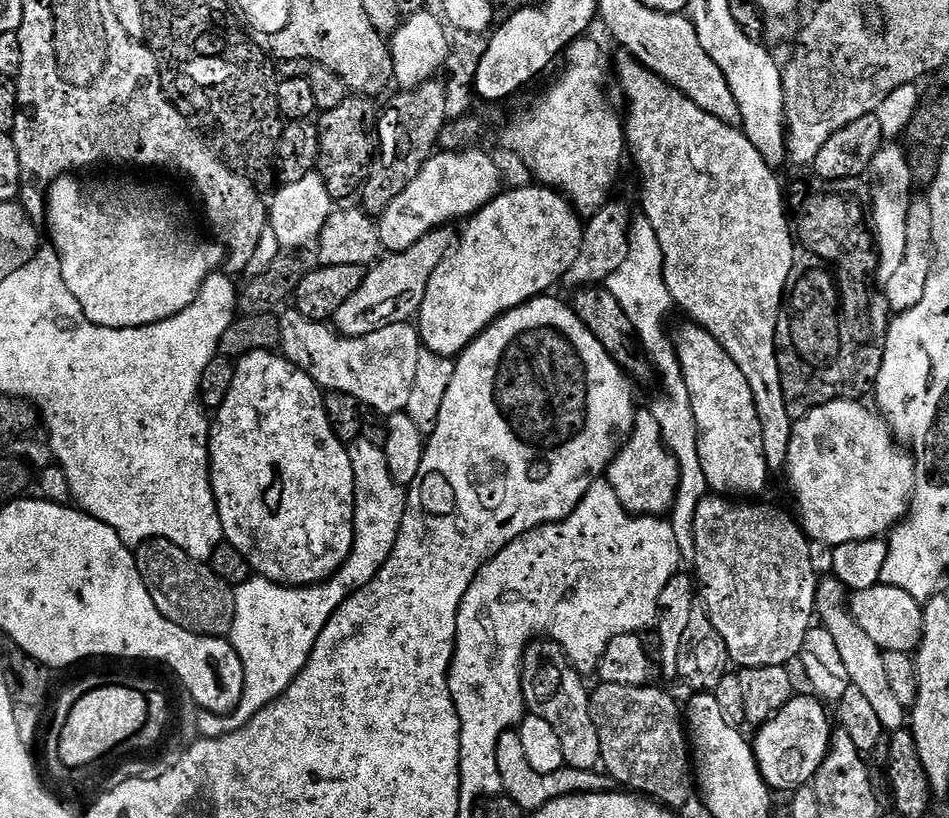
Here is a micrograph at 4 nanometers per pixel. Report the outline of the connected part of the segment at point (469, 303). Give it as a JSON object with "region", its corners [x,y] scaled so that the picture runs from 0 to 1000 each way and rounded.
{"region":[[[564,229],[528,233],[505,259],[492,265],[490,274],[493,275],[483,284],[470,315],[466,315],[457,335],[453,335],[453,350],[449,350],[440,383],[440,405],[446,424],[463,435],[484,436],[528,384],[565,362],[574,361],[586,346],[589,348],[593,344],[613,301],[613,264],[603,246],[586,231]]]}

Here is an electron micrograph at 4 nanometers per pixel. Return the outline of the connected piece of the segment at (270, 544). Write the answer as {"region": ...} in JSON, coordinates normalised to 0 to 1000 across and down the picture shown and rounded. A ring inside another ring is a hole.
{"region":[[[290,429],[259,433],[249,441],[247,467],[242,472],[242,482],[238,482],[238,491],[227,500],[226,512],[221,518],[219,534],[219,559],[223,576],[223,603],[230,619],[230,633],[234,638],[236,659],[251,672],[263,687],[267,700],[278,704],[291,714],[302,714],[305,719],[322,719],[327,714],[337,714],[346,709],[369,682],[369,672],[373,667],[373,570],[369,570],[369,555],[364,539],[352,531],[348,511],[341,495],[342,480],[336,469],[310,447],[297,433]]]}

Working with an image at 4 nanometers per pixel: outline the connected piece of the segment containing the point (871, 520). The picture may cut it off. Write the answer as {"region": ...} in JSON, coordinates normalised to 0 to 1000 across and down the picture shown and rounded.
{"region":[[[880,489],[854,500],[836,517],[828,581],[839,605],[842,639],[852,661],[861,666],[882,670],[891,663],[935,656],[959,625],[961,605],[965,603],[965,564],[940,532],[935,513],[916,499],[906,489]]]}

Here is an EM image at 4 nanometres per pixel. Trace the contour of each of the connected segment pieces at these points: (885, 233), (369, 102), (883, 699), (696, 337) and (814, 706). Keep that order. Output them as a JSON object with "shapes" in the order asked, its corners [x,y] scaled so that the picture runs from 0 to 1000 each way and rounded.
{"shapes":[[[[936,174],[927,182],[927,187],[919,194],[917,215],[923,219],[919,230],[919,259],[917,254],[917,279],[921,285],[922,307],[927,307],[925,317],[925,342],[928,348],[936,346],[942,330],[949,325],[955,311],[955,267],[963,246],[961,229],[961,204],[957,197],[957,187],[952,175]]],[[[369,115],[352,134],[337,137],[337,199],[335,209],[344,222],[344,232],[348,232],[351,246],[367,247],[371,238],[383,231],[386,218],[390,213],[392,196],[400,175],[398,149],[400,137],[396,132],[397,123],[391,117]]],[[[880,707],[871,708],[865,708],[860,716],[860,753],[863,762],[870,770],[875,770],[875,775],[879,775],[879,786],[882,787],[887,809],[896,823],[896,834],[904,839],[904,844],[908,844],[908,850],[919,859],[933,896],[947,895],[955,885],[955,867],[950,863],[950,858],[946,858],[946,852],[938,839],[932,797],[923,789],[921,780],[917,780],[913,770],[908,770],[908,765],[898,754],[896,725],[889,718],[889,713]]],[[[721,394],[717,402],[711,402],[712,430],[715,433],[723,472],[727,477],[727,491],[731,496],[731,516],[736,521],[736,560],[740,560],[740,575],[744,578],[744,589],[751,603],[768,609],[797,609],[809,592],[809,561],[803,545],[803,516],[795,496],[795,482],[786,457],[778,452],[778,443],[737,396]]],[[[836,850],[835,856],[816,873],[816,878],[796,891],[795,918],[799,939],[809,962],[818,971],[834,971],[840,963],[855,960],[877,912],[878,877],[874,867],[872,870],[868,867],[871,866],[869,857],[850,850]]]]}

